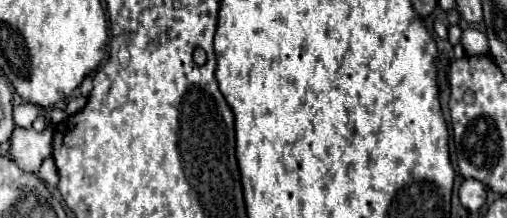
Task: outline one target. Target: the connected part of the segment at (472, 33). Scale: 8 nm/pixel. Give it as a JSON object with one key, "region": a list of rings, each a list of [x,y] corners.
{"region":[[[466,29],[462,35],[462,47],[466,49],[466,55],[488,55],[488,39],[476,31],[476,29]]]}

